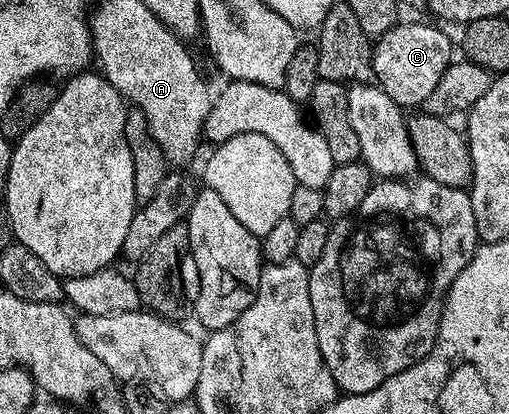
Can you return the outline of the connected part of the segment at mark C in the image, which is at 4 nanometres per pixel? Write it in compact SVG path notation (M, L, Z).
M402 20L373 43L376 85L388 92L388 96L392 96L394 103L400 107L421 107L425 104L451 64L450 38L441 30L443 27L438 26Z

